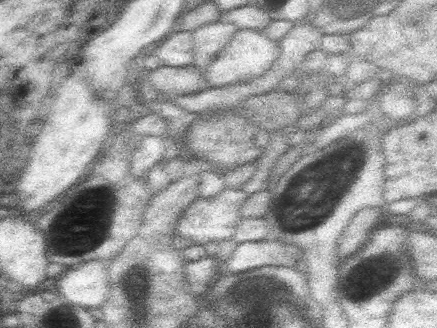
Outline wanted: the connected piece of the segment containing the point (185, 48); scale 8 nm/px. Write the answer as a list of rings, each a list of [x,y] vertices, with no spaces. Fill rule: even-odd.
[[[188,32],[170,36],[156,52],[164,66],[192,66],[194,64],[194,38]]]

